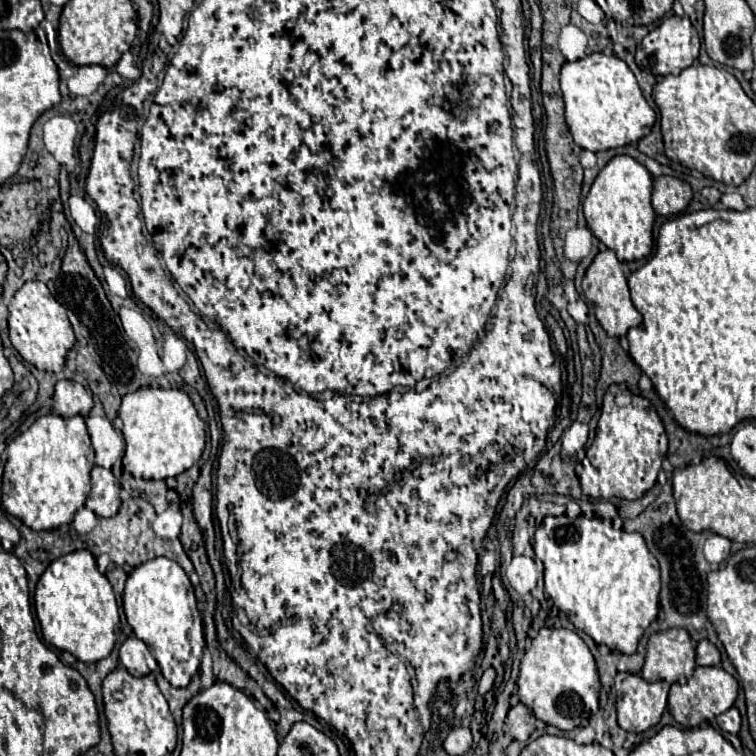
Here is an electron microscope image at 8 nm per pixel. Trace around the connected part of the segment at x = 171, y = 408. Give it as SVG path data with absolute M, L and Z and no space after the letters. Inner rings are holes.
M138 389L122 397L118 411L126 441L124 469L142 479L168 479L184 473L202 457L206 423L198 417L190 397L178 389Z

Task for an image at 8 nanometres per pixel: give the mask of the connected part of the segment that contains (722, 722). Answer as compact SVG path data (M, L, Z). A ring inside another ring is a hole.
M736 707L728 709L725 713L720 713L715 721L718 727L726 733L738 733L740 731L740 713Z

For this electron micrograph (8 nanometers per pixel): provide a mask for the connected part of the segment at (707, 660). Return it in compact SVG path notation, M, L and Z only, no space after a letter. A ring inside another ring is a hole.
M702 639L696 647L696 665L712 667L720 665L720 651L708 639Z

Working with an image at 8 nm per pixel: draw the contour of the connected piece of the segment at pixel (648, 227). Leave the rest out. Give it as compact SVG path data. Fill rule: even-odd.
M616 155L598 173L584 201L584 215L590 231L608 249L618 253L618 261L636 261L652 251L652 225L656 217L650 203L652 183L654 177L642 163L628 155Z

